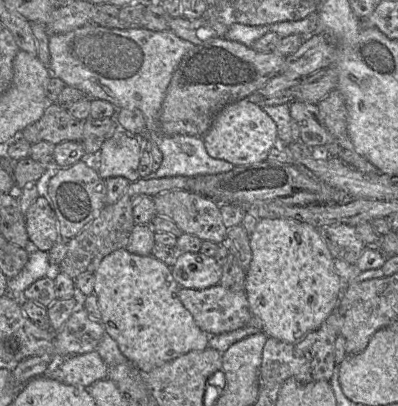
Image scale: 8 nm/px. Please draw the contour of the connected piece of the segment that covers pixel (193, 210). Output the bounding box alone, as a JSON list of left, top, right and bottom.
[153,190,227,245]

